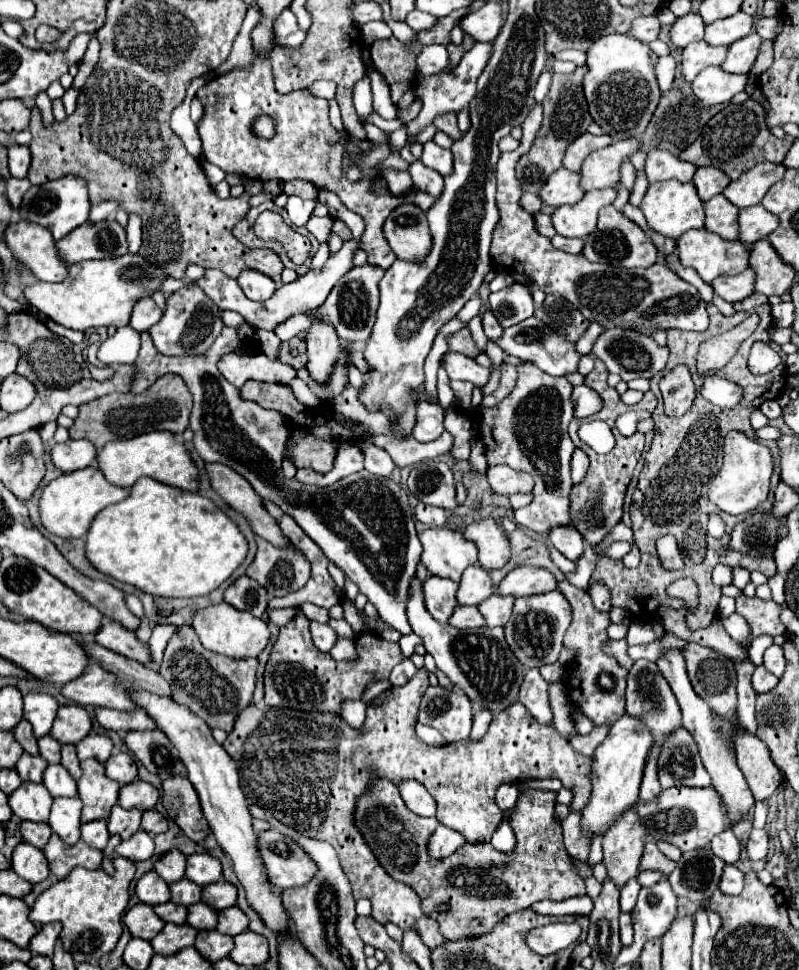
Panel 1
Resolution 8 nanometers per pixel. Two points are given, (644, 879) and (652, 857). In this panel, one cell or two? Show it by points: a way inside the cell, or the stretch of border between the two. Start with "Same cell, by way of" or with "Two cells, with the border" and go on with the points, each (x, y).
Two cells, with the border (640, 871), (658, 870), (668, 876)

